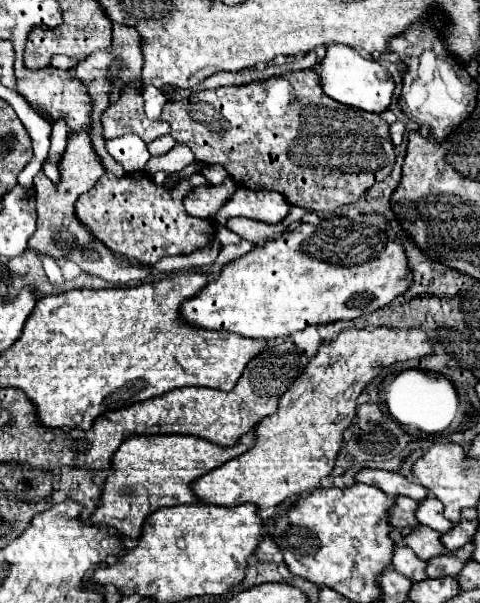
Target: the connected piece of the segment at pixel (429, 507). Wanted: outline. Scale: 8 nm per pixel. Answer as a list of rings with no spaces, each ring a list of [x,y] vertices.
[[[429,496],[425,498],[419,508],[417,508],[417,520],[423,524],[423,526],[429,526],[441,534],[449,532],[453,528],[453,522],[449,522],[445,516],[443,516],[443,504],[435,498],[435,496]]]

